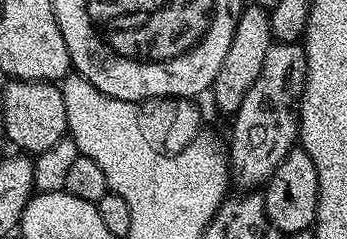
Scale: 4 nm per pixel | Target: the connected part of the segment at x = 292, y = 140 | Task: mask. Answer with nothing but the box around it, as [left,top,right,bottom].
[226,41,306,191]

